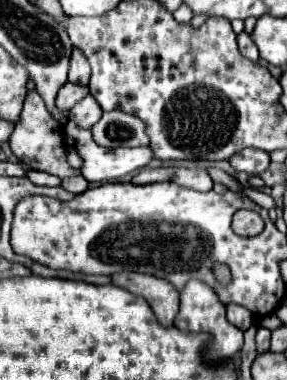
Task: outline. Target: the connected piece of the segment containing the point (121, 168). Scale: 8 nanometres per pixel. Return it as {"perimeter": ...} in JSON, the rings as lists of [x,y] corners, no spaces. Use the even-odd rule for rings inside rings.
{"perimeter":[[[73,121],[65,123],[65,133],[67,137],[77,141],[75,149],[83,157],[81,173],[89,183],[101,183],[123,177],[127,173],[143,169],[153,161],[153,151],[149,145],[105,149],[93,141],[89,129],[77,127]]]}

